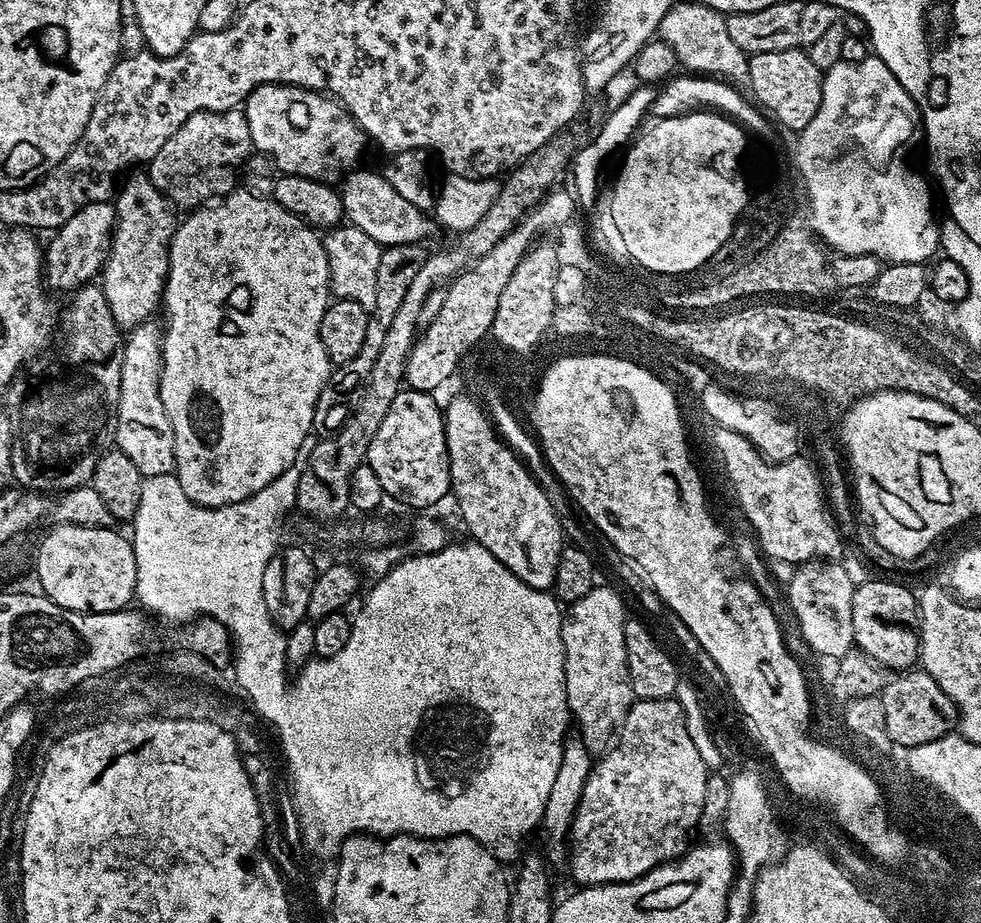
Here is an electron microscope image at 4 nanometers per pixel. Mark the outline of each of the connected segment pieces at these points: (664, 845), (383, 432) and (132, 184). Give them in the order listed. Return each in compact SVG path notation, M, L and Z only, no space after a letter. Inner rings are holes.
M675 698L666 700L636 700L628 709L628 717L618 729L614 743L593 763L592 772L586 778L586 786L582 790L582 798L576 807L572 819L572 829L568 831L566 841L566 865L577 880L577 885L591 886L593 884L626 884L644 876L660 864L669 864L672 860L679 860L690 847L688 835L697 831L702 814L702 802L705 797L705 787L710 769L702 762L702 754L698 754L694 742L690 742L690 730L686 730L686 718L682 706Z
M401 390L390 402L382 426L368 447L366 462L378 474L385 497L401 500L412 508L428 510L445 495L449 495L452 479L446 450L444 413L436 405L437 397L430 392Z
M129 175L128 181L121 183L118 195L115 197L116 228L112 232L112 248L108 252L108 260L104 264L102 273L102 287L106 296L106 302L110 306L112 322L121 330L137 328L143 320L149 319L152 312L161 307L164 298L164 281L168 279L168 248L172 244L172 236L176 232L178 223L177 213L174 211L168 199L150 182L147 175Z

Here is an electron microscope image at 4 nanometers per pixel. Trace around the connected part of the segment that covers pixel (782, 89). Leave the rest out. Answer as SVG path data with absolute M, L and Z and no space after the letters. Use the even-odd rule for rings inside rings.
M799 47L790 50L770 50L770 54L751 54L748 57L749 74L747 87L752 87L755 103L779 127L789 128L798 134L810 126L810 118L818 114L822 102L822 82L824 72Z

